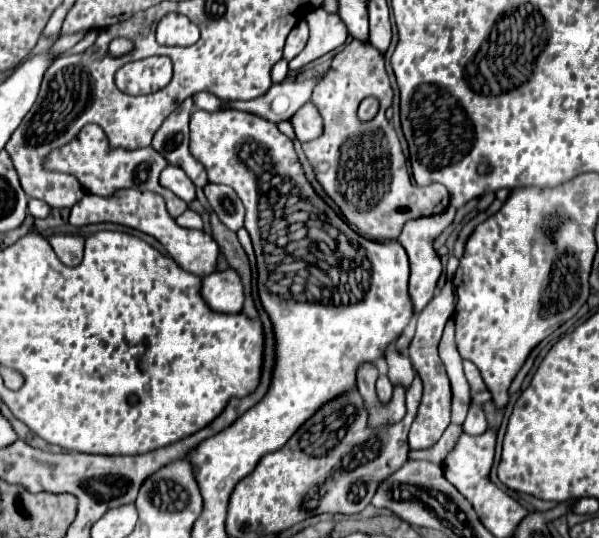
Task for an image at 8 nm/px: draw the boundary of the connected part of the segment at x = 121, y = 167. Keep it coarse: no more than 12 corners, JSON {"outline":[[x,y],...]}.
{"outline":[[99,126],[53,150],[49,170],[73,174],[107,198],[161,194],[173,218],[187,204],[159,184],[167,166],[151,146],[111,148]]}

